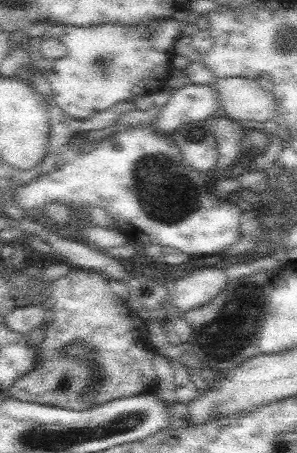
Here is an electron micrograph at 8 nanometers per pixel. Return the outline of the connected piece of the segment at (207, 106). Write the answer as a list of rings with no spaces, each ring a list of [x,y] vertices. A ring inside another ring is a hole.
[[[189,83],[174,91],[172,97],[160,111],[160,116],[151,122],[156,132],[164,136],[185,124],[202,122],[220,115],[222,104],[214,84]]]

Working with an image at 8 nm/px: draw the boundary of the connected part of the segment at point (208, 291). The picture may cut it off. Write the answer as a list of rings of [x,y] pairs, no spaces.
[[[212,266],[196,270],[190,276],[178,278],[171,292],[172,306],[175,306],[180,314],[201,308],[224,290],[228,280],[225,268],[212,268]]]

